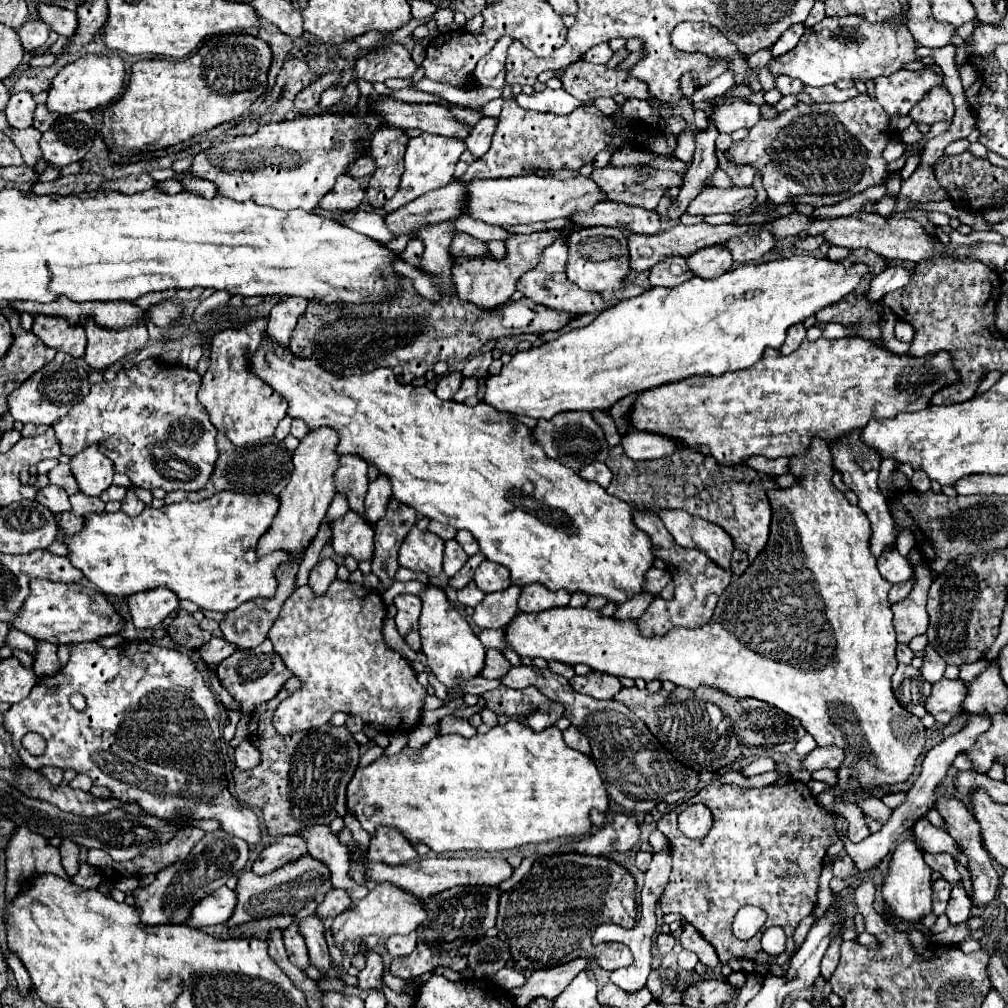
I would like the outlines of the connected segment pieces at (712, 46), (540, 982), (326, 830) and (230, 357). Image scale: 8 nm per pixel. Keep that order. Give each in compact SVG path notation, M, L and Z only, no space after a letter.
M680 23L674 31L672 31L672 45L682 49L682 51L690 51L690 53L708 53L708 55L718 55L718 57L726 57L730 59L730 67L732 71L736 71L736 85L746 83L746 57L742 57L736 49L736 45L732 45L716 27L712 27L710 23Z
M574 959L560 967L532 971L532 975L528 977L528 983L522 989L514 989L510 997L518 1007L526 1007L534 997L556 999L556 995L560 995L570 985L570 981L580 971L588 969L594 961L596 959Z
M310 827L308 831L298 833L308 847L308 853L316 859L322 859L330 873L332 873L332 885L346 889L352 899L362 899L368 895L368 887L360 887L348 877L348 865L350 865L350 849L338 841L338 837L330 831L330 827Z
M252 317L248 323L232 329L222 329L212 337L212 353L210 367L202 375L202 387L198 393L198 401L206 407L214 427L222 431L236 447L244 447L246 443L254 443L274 435L276 425L286 417L288 403L276 393L268 383L256 379L252 371L248 371L246 353L256 351L262 339L266 337L266 317Z

